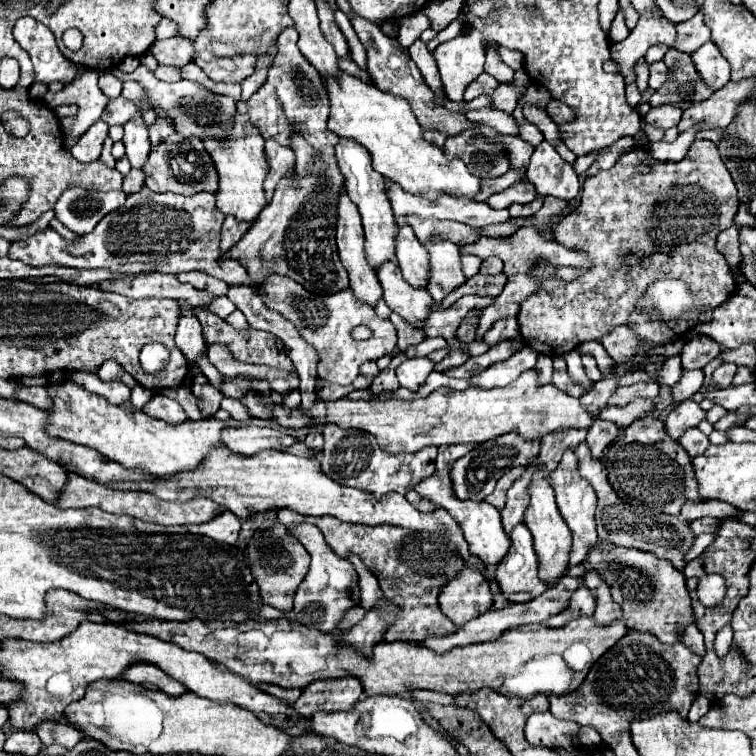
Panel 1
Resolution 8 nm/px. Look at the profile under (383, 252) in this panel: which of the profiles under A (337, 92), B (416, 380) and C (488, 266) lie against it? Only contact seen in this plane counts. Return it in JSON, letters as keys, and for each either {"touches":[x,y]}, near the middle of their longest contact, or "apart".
{"A":{"touches":[370,156]},"B":"apart","C":"apart"}

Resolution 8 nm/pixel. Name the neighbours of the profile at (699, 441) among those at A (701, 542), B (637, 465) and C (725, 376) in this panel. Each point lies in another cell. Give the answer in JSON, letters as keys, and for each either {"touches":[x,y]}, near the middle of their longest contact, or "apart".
{"A":"apart","B":{"touches":[684,449]},"C":"apart"}

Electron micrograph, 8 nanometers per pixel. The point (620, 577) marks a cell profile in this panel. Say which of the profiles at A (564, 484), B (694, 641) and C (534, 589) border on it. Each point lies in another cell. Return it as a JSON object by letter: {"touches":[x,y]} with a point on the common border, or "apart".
{"A":{"touches":[590,548]},"B":{"touches":[686,627]},"C":"apart"}

